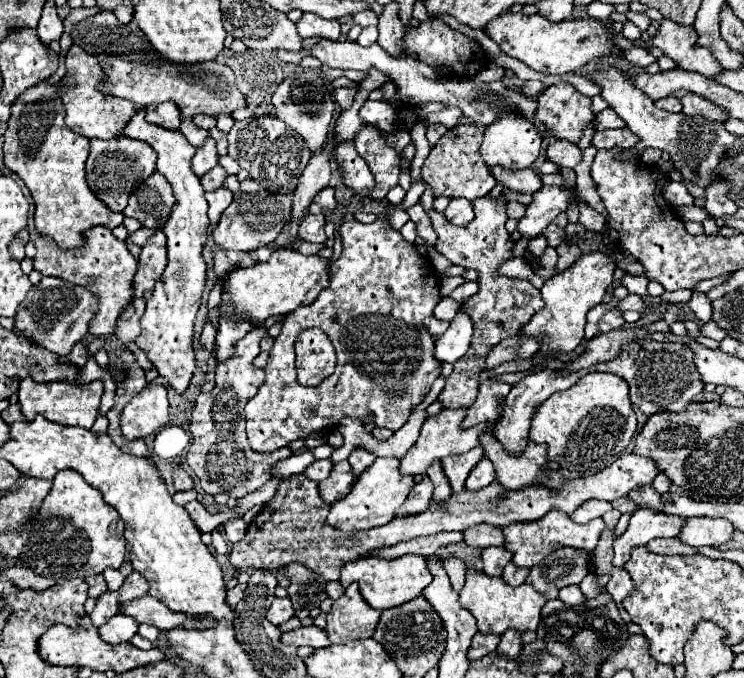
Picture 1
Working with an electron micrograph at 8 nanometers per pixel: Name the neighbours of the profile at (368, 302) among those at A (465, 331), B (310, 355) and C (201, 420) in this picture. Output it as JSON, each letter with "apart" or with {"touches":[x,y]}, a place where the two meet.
{"A":{"touches":[434,352]},"B":{"touches":[294,356]},"C":{"touches":[244,419]}}

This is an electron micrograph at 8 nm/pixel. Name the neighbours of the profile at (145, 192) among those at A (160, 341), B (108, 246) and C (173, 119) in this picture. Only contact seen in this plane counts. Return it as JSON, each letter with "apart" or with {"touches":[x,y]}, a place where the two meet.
{"A":{"touches":[172,191]},"B":"apart","C":"apart"}

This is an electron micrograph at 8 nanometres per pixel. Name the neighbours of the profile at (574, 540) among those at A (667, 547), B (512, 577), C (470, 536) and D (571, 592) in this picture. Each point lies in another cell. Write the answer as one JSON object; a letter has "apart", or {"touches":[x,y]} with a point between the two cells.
{"A":"apart","B":{"touches":[519,566]},"C":{"touches":[503,536]},"D":"apart"}

